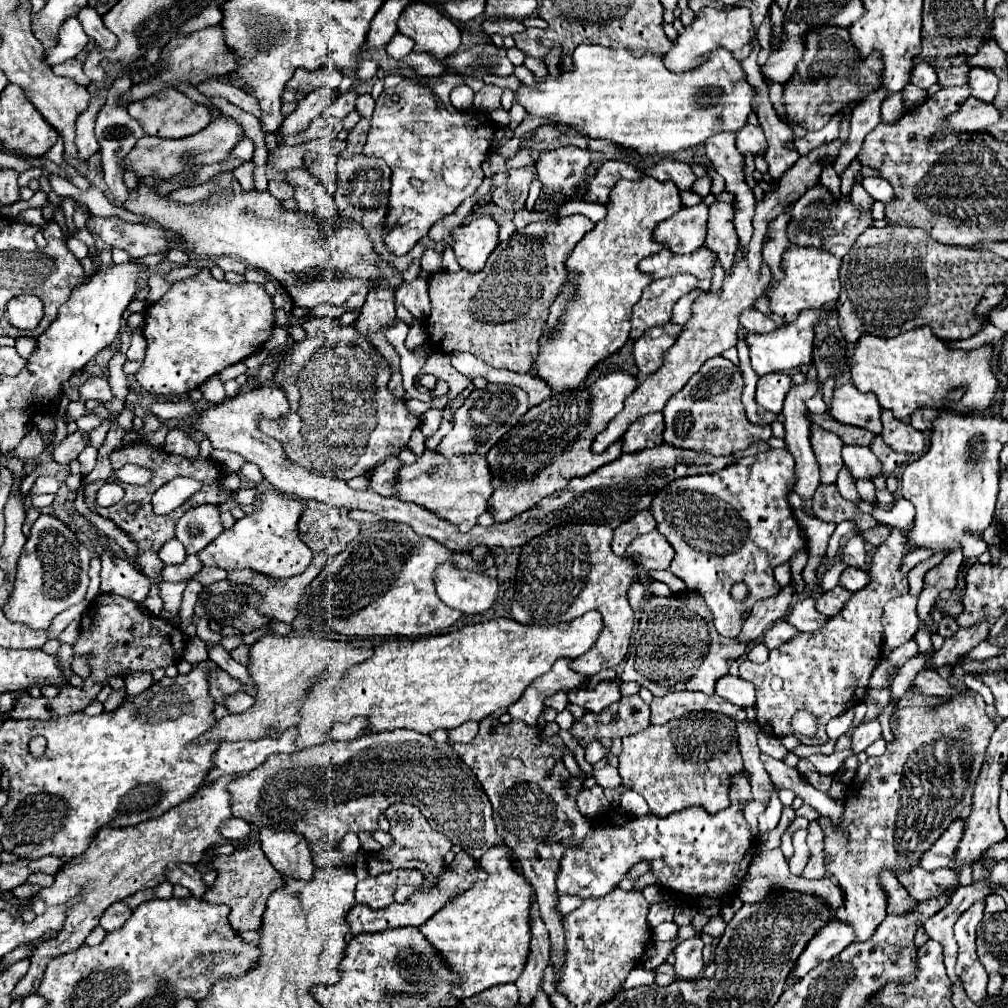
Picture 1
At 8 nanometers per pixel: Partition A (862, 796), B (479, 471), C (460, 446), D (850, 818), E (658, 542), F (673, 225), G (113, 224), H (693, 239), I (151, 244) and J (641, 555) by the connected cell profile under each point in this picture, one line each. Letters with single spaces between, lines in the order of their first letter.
A D
B
C
E J
F H
G I

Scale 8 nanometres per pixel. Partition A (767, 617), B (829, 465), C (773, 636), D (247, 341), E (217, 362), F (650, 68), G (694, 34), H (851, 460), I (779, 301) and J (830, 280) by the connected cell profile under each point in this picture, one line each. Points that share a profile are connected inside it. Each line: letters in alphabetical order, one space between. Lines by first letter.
A
B
C
D E
F
G
H
I J

